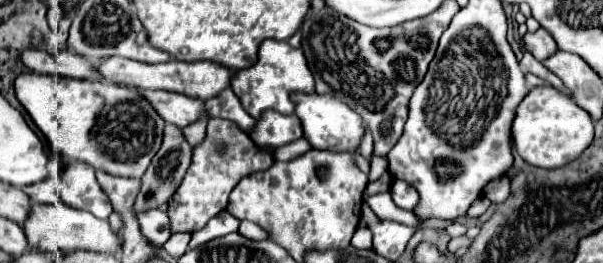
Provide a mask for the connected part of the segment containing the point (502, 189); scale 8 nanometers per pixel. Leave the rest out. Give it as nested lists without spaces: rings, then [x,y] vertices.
[[[501,176],[497,180],[491,180],[485,188],[483,188],[483,196],[489,198],[493,204],[501,204],[509,198],[509,178]]]

